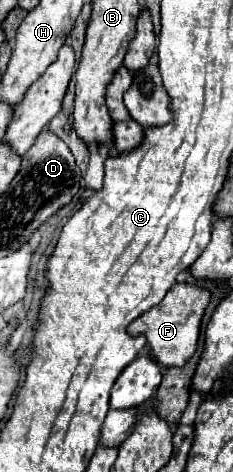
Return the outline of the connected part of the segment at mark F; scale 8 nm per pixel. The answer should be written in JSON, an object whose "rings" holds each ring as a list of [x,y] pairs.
{"rings":[[[174,284],[156,308],[148,310],[144,316],[136,318],[128,326],[128,334],[144,336],[148,354],[162,368],[184,366],[196,350],[198,334],[200,334],[200,318],[204,314],[204,308],[208,306],[208,302],[210,302],[210,292],[206,288],[200,288],[196,284]]]}

